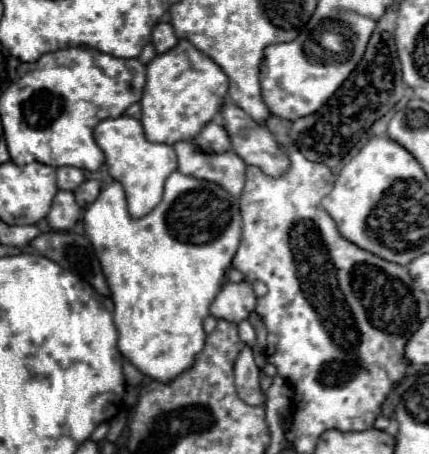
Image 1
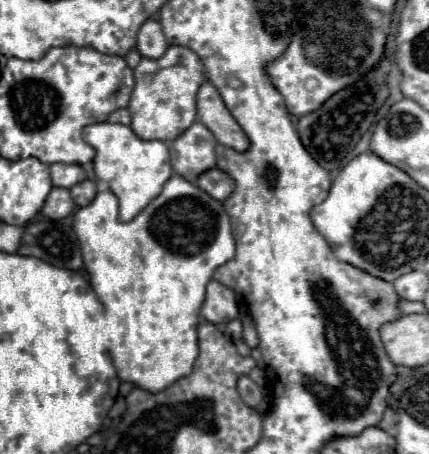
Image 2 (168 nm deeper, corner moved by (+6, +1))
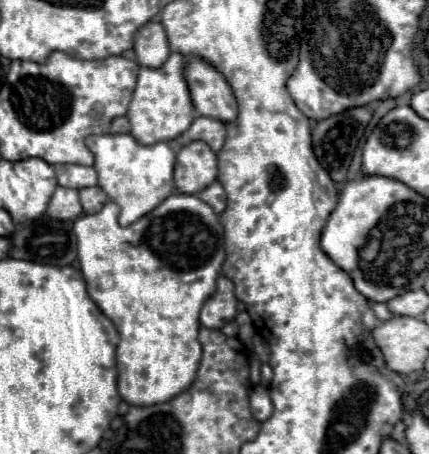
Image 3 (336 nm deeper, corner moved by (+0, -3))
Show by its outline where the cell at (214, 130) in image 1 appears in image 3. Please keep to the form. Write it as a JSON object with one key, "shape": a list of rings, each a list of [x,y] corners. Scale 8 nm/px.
{"shape":[[[192,141],[178,149],[174,167],[174,187],[176,191],[200,193],[218,173],[218,155],[204,141]]]}

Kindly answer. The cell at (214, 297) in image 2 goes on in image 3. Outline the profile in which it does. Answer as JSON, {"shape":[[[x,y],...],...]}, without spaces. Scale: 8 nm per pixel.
{"shape":[[[218,277],[218,287],[216,293],[204,303],[200,311],[200,323],[210,329],[222,329],[228,321],[234,321],[238,311],[238,299],[234,295],[234,285],[226,277]]]}

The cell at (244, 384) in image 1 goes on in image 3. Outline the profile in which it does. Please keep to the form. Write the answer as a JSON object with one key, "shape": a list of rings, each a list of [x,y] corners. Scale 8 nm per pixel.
{"shape":[[[264,385],[252,387],[252,391],[250,391],[250,409],[252,409],[252,415],[258,421],[266,421],[270,417],[272,401],[270,401],[268,387],[264,387]]]}

